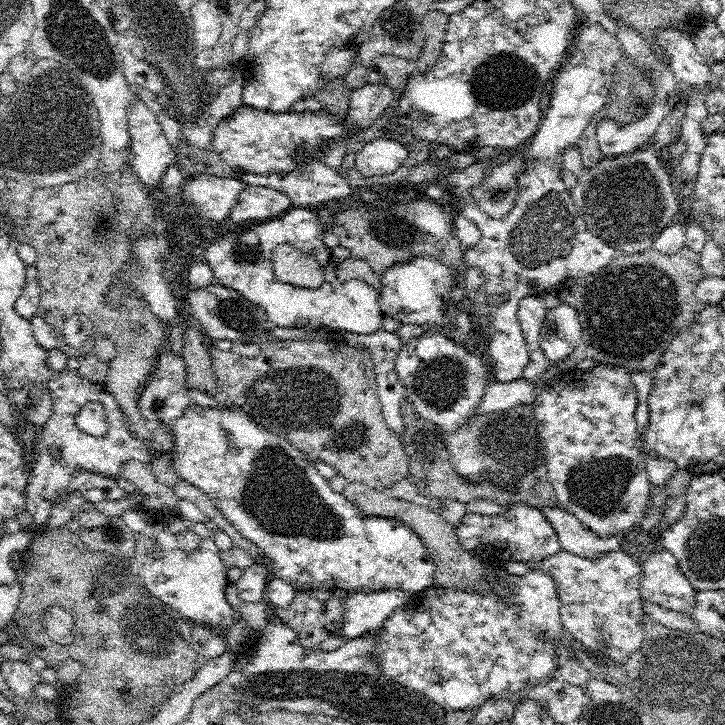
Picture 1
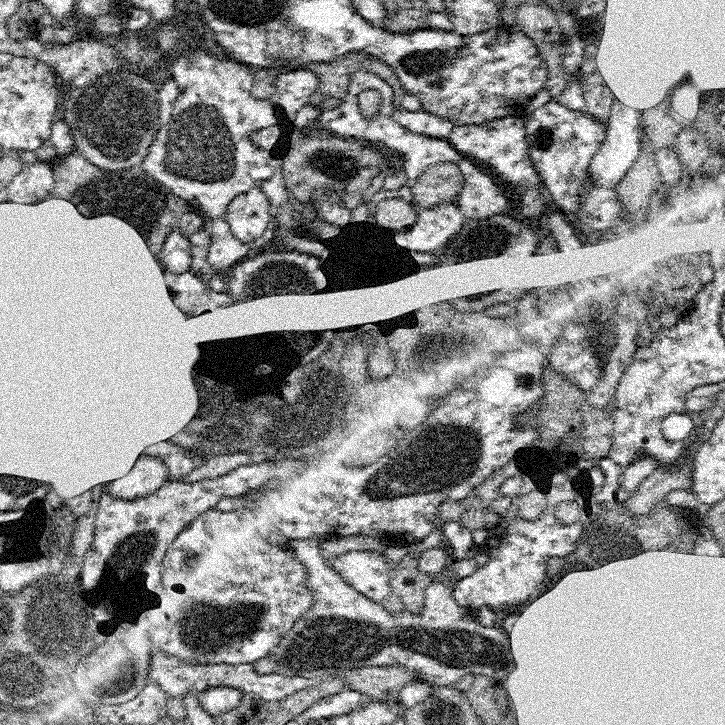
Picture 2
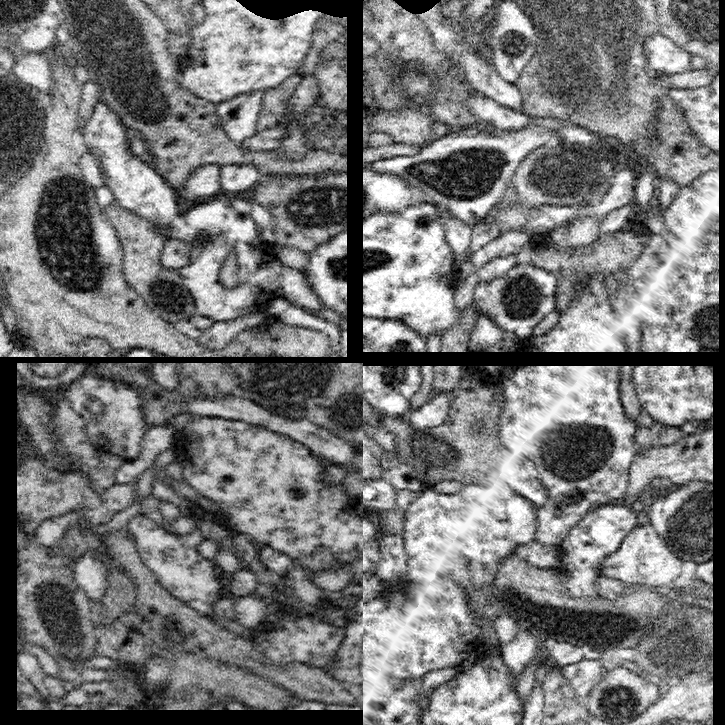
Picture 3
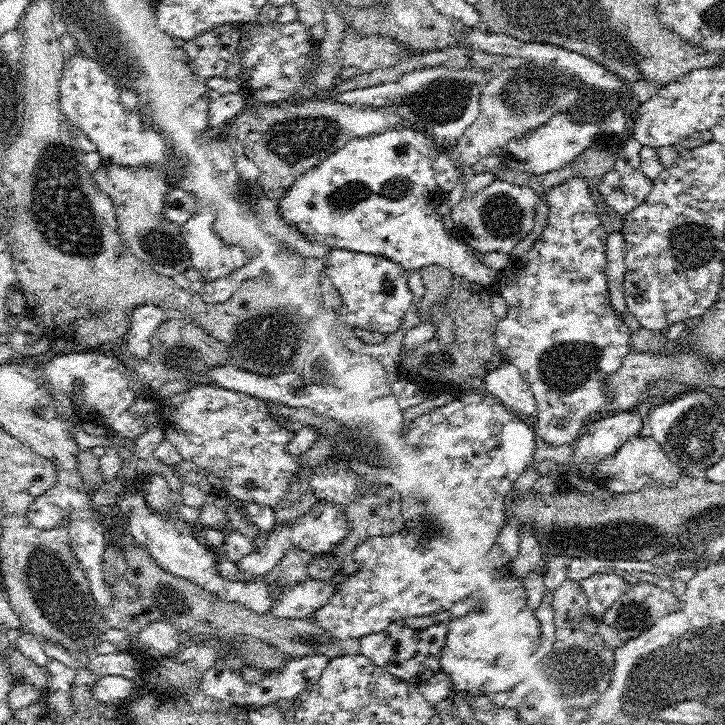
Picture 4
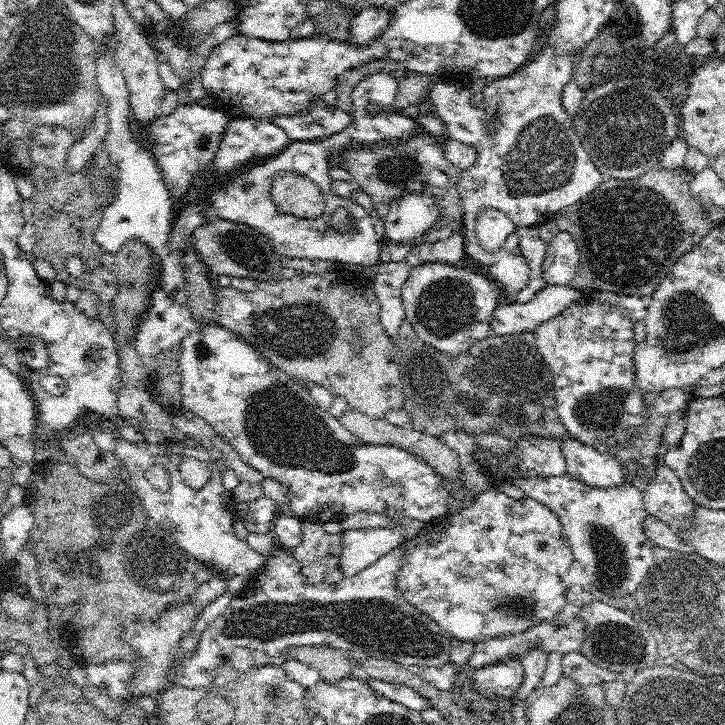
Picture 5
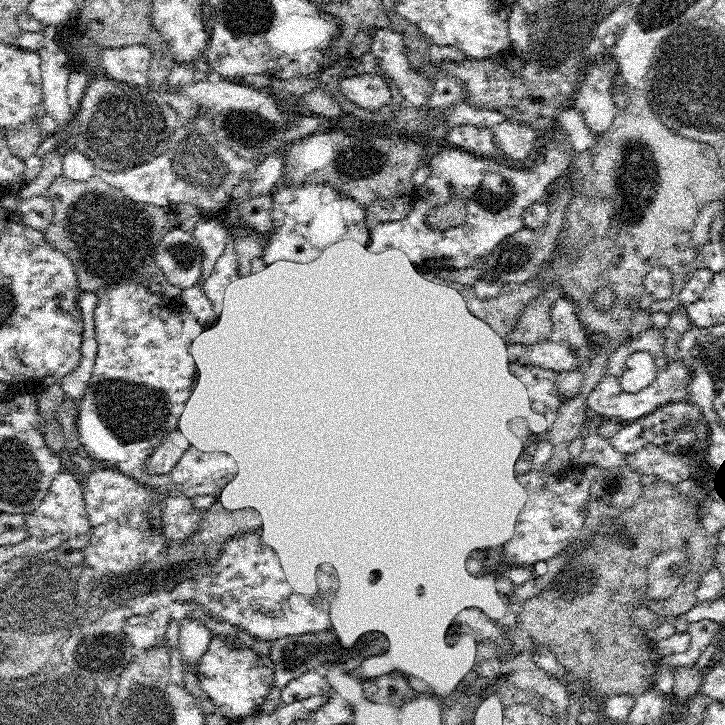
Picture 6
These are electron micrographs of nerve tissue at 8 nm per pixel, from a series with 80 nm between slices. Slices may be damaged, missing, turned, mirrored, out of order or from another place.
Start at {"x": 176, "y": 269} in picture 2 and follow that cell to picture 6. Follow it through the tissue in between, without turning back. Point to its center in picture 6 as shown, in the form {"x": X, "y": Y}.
{"x": 178, "y": 256}

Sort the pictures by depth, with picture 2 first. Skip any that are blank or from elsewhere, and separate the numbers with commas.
2, 5, 1, 6, 3, 4

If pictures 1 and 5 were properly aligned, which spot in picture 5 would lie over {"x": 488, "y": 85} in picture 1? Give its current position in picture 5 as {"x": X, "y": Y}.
{"x": 480, "y": 12}

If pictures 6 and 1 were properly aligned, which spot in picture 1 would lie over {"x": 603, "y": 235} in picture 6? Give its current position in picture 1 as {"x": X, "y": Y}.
{"x": 136, "y": 285}

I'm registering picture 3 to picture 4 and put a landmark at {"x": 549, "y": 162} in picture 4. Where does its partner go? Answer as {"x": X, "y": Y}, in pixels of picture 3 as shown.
{"x": 570, "y": 245}

